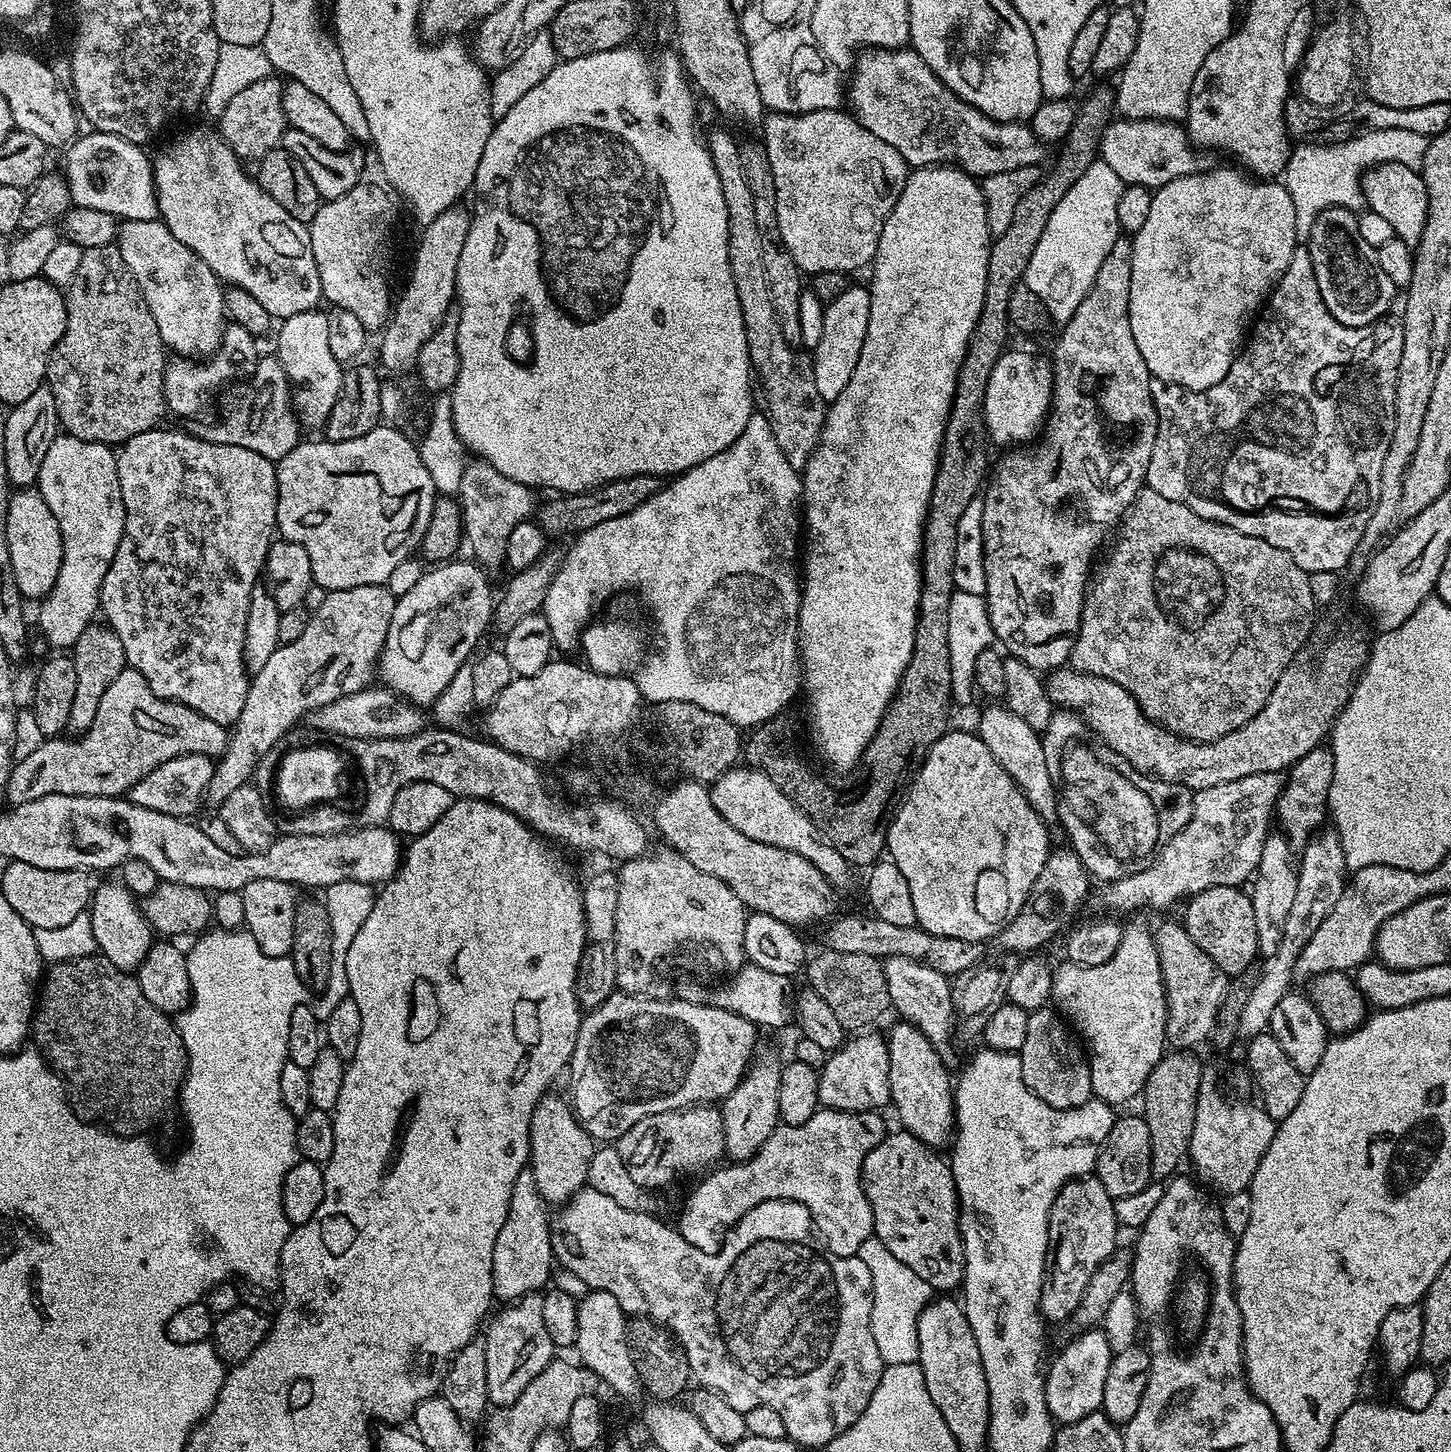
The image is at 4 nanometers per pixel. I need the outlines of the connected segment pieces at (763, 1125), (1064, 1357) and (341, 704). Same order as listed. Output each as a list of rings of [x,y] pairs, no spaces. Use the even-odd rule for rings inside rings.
[[[757,1055],[738,1086],[734,1086],[732,1093],[722,1102],[720,1117],[724,1123],[724,1151],[729,1161],[749,1160],[781,1123],[778,1110],[781,1067],[781,1061],[776,1061],[774,1057]]]
[[[1084,1330],[1076,1336],[1056,1357],[1051,1357],[1044,1378],[1046,1406],[1053,1421],[1061,1425],[1073,1424],[1102,1409],[1102,1390],[1106,1388],[1106,1370],[1114,1353],[1107,1344],[1103,1331]]]
[[[369,686],[360,692],[355,692],[349,696],[338,698],[326,706],[316,708],[308,713],[306,717],[307,727],[316,728],[320,732],[327,732],[329,737],[343,738],[344,740],[381,740],[382,738],[406,738],[414,736],[419,732],[425,731],[424,724],[425,714],[419,707],[412,704],[411,701],[405,700],[404,697],[396,695],[384,686]]]

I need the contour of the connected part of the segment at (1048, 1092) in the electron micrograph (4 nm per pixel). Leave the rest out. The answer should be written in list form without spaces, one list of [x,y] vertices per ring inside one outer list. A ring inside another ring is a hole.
[[[1039,1008],[1028,1015],[1026,1039],[1018,1053],[1022,1062],[1023,1081],[1026,1082],[1027,1088],[1055,1109],[1074,1109],[1093,1097],[1091,1065],[1070,1040],[1067,1031],[1069,1032],[1069,1029],[1063,1017],[1055,1009]]]

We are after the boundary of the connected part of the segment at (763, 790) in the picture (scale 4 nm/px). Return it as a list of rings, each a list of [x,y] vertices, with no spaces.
[[[733,766],[723,772],[717,780],[711,781],[710,791],[714,810],[718,810],[718,814],[722,814],[722,818],[726,818],[730,826],[734,826],[734,830],[746,834],[746,838],[754,838],[754,842],[802,854],[802,858],[818,866],[818,870],[831,882],[833,888],[843,890],[847,886],[850,871],[848,861],[824,838],[811,818],[793,804],[790,797],[782,794],[776,783],[759,768]]]

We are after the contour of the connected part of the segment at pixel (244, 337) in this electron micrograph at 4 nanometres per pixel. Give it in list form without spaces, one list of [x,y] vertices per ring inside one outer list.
[[[229,323],[224,329],[224,338],[219,348],[207,362],[197,362],[192,358],[172,358],[164,365],[163,398],[167,411],[182,417],[192,418],[204,408],[208,392],[223,384],[224,380],[231,381],[232,375],[244,378],[256,369],[258,351],[256,352],[257,337],[250,334],[242,326]]]

